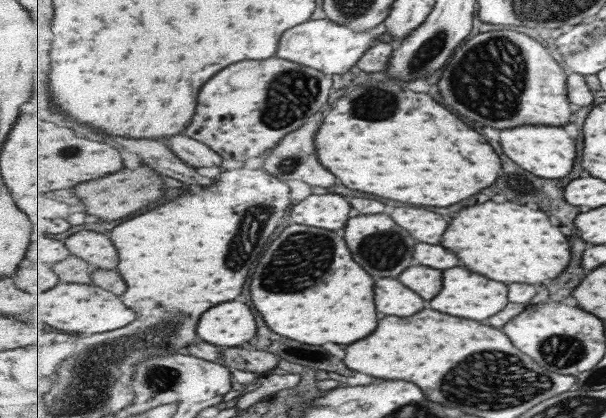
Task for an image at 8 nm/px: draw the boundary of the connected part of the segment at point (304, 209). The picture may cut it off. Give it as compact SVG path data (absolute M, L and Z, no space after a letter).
M312 193L293 205L290 210L295 224L341 231L347 226L351 214L351 202L339 194Z

